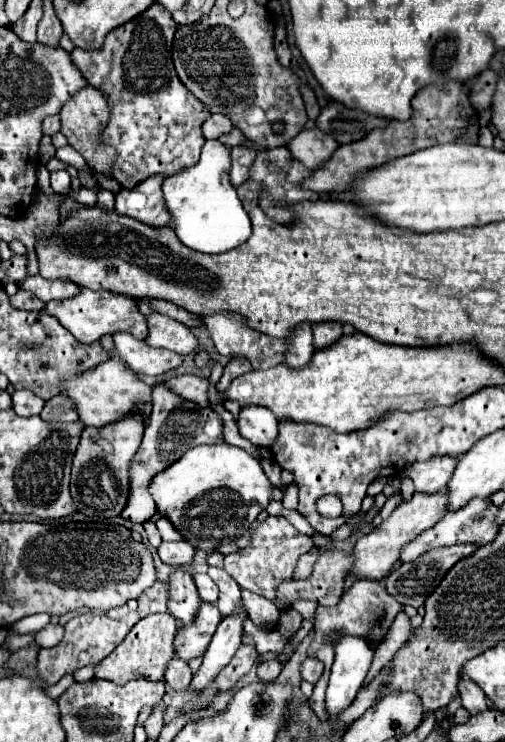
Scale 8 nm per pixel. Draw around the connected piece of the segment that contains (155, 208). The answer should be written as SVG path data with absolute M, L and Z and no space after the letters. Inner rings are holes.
M166 176L149 177L135 188L123 188L115 196L115 212L135 218L143 224L161 228L169 222L169 212L163 202L161 186Z

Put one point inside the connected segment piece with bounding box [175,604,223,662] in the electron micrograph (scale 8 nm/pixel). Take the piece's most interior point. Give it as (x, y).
(190, 642)

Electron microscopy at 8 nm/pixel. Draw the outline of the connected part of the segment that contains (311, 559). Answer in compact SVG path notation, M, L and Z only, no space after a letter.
M311 548L309 552L305 552L305 554L301 554L299 556L299 560L297 560L297 568L295 568L295 578L305 578L305 576L309 576L311 574L311 570L313 570L313 564L315 564L315 560L317 560L317 556L319 556L319 550L317 548Z

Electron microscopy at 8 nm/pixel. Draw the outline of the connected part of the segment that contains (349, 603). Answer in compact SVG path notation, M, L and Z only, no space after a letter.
M357 580L349 588L349 592L343 594L343 598L339 600L337 606L333 606L333 608L319 606L317 608L315 626L313 626L313 642L307 650L307 654L311 658L319 658L325 664L325 672L314 685L313 693L309 698L309 704L319 721L324 722L328 719L325 708L325 691L328 685L329 672L331 672L331 664L335 658L337 642L343 636L357 636L357 638L365 638L373 648L377 648L385 640L385 636L387 636L387 632L389 632L389 628L391 628L391 624L399 612L403 612L403 604L393 600L393 596L389 596L389 592L385 592L385 586L379 582L373 582L373 580Z

